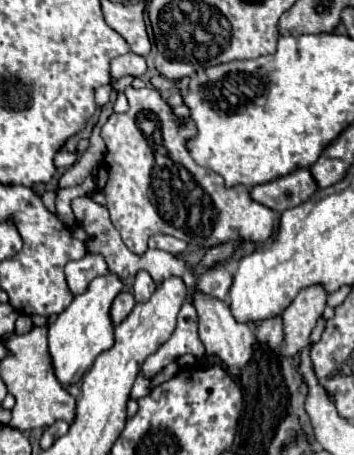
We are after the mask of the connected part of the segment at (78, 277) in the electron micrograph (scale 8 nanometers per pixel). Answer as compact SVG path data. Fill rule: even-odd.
M89 252L85 258L81 258L77 262L69 262L65 266L67 284L69 284L69 290L75 296L83 294L93 278L105 276L105 274L109 274L109 268L107 268L105 258L101 254L91 254Z

